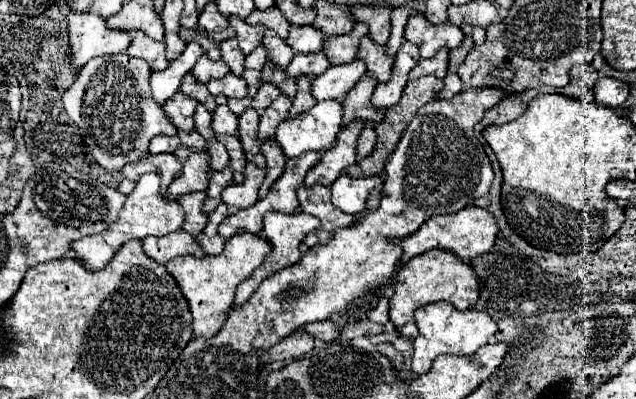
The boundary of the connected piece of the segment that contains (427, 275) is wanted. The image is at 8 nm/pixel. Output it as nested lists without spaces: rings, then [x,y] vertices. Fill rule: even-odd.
[[[435,248],[431,252],[425,252],[413,260],[409,260],[395,276],[393,282],[395,294],[389,300],[389,318],[397,326],[397,330],[407,338],[415,340],[417,336],[417,324],[415,324],[415,310],[419,306],[431,304],[431,302],[451,302],[459,310],[469,310],[479,298],[479,278],[475,276],[473,268],[461,260],[455,252]]]

